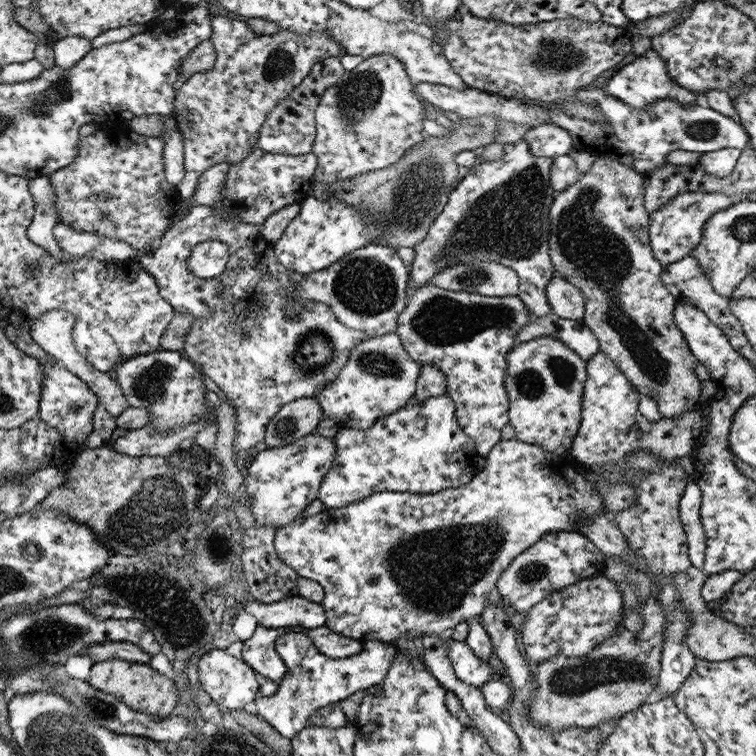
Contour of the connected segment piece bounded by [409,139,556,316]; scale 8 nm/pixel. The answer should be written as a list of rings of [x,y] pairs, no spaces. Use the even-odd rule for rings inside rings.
[[[525,140],[503,145],[504,154],[498,160],[480,161],[471,167],[458,184],[442,214],[430,225],[426,238],[414,246],[412,269],[409,270],[409,282],[414,286],[430,283],[436,273],[457,264],[489,261],[510,267],[519,276],[517,297],[534,316],[546,316],[551,306],[546,298],[546,285],[555,274],[553,262],[549,256],[550,208],[556,192],[550,183],[550,169],[553,158],[534,156]]]

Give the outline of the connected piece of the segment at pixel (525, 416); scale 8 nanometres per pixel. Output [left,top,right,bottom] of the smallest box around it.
[505,337,587,456]

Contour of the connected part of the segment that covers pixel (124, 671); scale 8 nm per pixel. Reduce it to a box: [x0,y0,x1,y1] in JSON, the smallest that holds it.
[87,660,178,718]

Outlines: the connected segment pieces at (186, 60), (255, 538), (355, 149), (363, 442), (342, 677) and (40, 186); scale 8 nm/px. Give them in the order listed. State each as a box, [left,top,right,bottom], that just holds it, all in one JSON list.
[[174,39,217,88],[242,526,298,603],[312,54,429,185],[317,395,482,508],[254,631,398,739],[26,177,63,258]]

